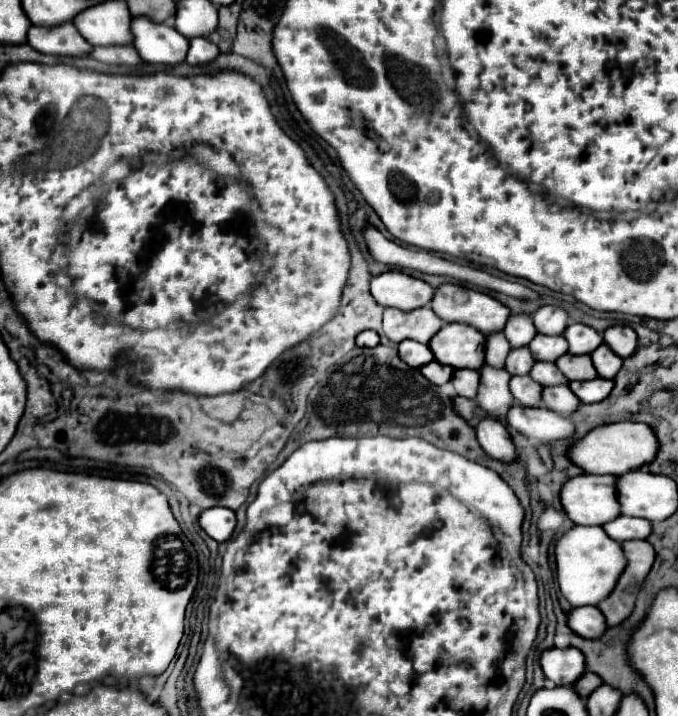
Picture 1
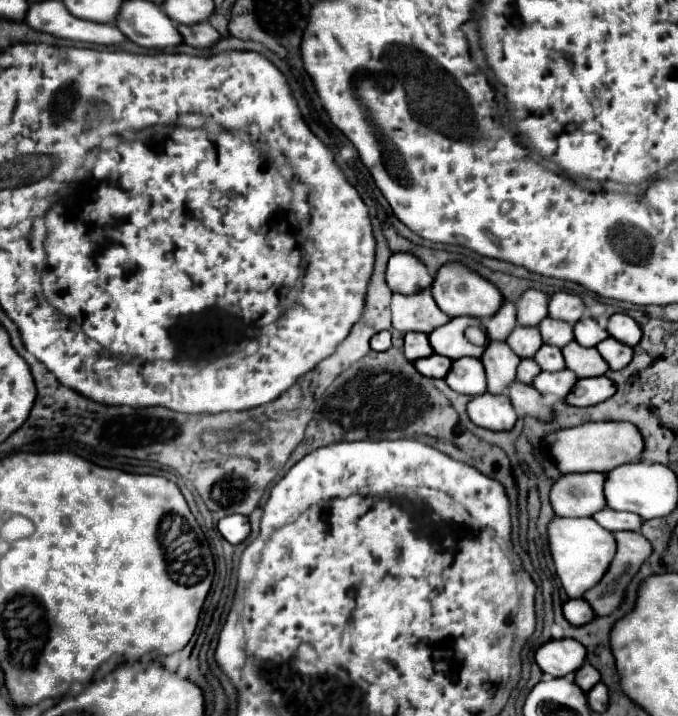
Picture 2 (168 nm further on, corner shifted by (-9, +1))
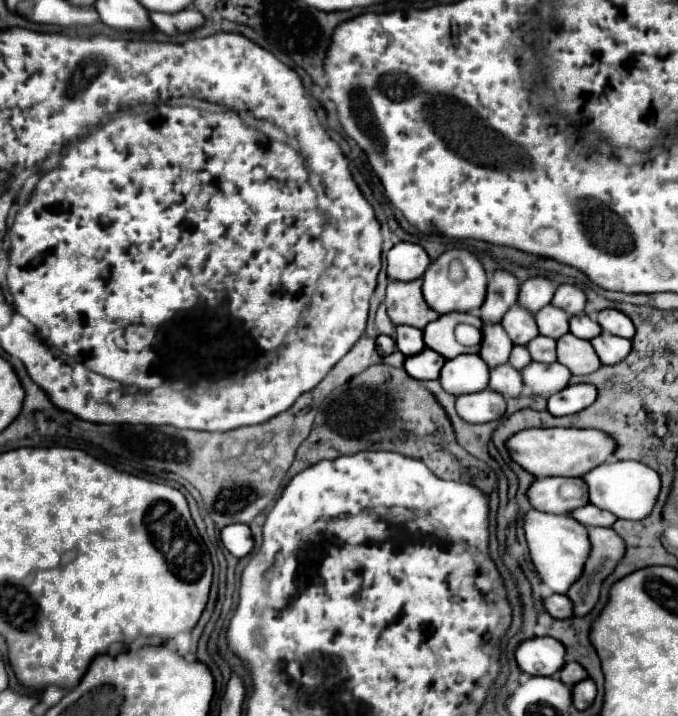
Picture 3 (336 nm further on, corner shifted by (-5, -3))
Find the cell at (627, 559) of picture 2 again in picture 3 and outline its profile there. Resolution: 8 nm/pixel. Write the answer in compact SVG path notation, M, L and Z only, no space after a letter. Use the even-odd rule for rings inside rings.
M588 527L588 535L592 541L590 559L586 561L582 577L566 593L574 603L576 617L584 617L596 607L604 579L614 573L616 565L626 553L626 541L614 533L614 529Z

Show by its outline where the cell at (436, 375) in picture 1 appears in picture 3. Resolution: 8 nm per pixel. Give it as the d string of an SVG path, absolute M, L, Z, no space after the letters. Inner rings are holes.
M424 349L422 353L408 357L404 369L410 373L410 377L418 381L428 381L428 379L438 379L444 363L446 359L440 353L434 353L432 349Z

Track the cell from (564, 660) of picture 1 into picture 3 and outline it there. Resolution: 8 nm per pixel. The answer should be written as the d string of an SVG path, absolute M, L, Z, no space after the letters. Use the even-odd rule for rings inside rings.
M534 637L520 643L516 661L528 675L552 677L566 665L566 647L552 637Z

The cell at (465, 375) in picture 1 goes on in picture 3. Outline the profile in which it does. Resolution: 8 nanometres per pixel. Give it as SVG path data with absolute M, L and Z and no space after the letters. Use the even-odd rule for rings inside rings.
M462 355L446 361L440 371L440 385L452 395L478 393L488 387L486 363L478 355Z

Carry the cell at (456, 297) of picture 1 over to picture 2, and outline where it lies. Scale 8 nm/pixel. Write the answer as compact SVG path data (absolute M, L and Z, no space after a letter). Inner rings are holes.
M446 263L438 269L434 283L430 285L432 297L436 301L436 305L448 315L448 317L460 317L460 315L468 315L468 317L490 317L492 313L496 313L502 305L502 293L482 275L478 275L476 271L472 271L470 267L462 265L462 263Z

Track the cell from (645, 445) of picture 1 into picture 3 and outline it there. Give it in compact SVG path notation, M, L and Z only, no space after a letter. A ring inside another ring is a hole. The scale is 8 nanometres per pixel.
M526 429L508 443L512 459L534 477L582 477L594 467L606 463L616 451L616 441L598 429Z

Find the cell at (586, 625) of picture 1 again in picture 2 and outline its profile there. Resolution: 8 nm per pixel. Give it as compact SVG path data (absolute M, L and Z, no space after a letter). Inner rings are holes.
M568 599L562 603L562 613L572 625L586 625L594 619L594 611L584 599Z

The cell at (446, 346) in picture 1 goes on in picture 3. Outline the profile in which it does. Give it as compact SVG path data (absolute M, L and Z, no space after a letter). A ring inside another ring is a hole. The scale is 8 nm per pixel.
M472 313L442 315L440 319L426 325L426 329L424 329L426 347L436 351L436 353L442 353L442 357L446 357L446 359L454 359L462 353L478 353L478 347L464 347L454 339L454 327L458 323L468 323L468 325L474 325L474 327L482 327L480 317L476 317Z

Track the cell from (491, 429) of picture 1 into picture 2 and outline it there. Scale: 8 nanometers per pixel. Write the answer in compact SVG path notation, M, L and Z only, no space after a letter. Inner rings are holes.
M492 393L476 395L466 405L466 411L472 423L490 431L510 431L518 419L506 395L502 397L494 397Z

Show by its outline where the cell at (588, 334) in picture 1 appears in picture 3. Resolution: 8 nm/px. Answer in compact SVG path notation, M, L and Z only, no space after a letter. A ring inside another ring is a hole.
M576 315L576 317L570 319L570 333L576 335L578 339L590 341L590 339L598 337L598 335L602 333L602 329L600 329L600 325L598 325L596 321L592 321L590 317L586 317L586 315Z

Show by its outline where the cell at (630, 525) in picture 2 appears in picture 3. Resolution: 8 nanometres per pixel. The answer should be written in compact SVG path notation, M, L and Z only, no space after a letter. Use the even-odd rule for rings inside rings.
M590 503L584 505L582 509L576 509L576 513L572 513L572 517L578 519L586 527L612 527L618 519L612 513L606 513L604 509L598 509Z

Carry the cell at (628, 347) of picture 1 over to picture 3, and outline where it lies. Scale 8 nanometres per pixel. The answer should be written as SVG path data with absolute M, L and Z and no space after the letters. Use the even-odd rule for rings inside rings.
M604 309L604 311L600 311L598 323L600 323L600 327L602 327L606 333L616 335L616 337L632 339L634 333L636 333L632 321L630 321L624 313L620 313L620 311L616 311L616 309Z

